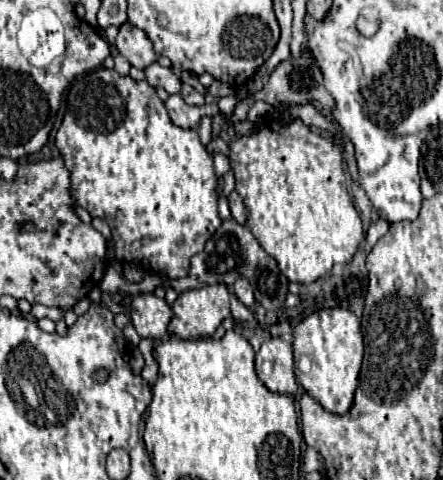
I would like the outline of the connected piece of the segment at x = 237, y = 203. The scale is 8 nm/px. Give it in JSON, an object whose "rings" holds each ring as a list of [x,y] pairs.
{"rings":[[[231,191],[229,195],[229,207],[231,207],[231,215],[235,221],[239,223],[245,223],[247,221],[247,211],[245,211],[245,205],[243,205],[243,199],[239,197],[237,191]]]}

